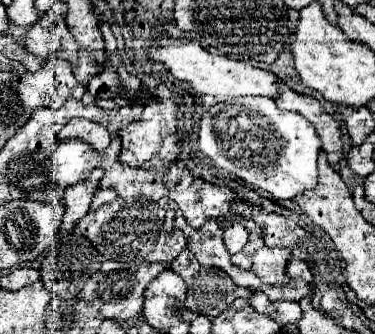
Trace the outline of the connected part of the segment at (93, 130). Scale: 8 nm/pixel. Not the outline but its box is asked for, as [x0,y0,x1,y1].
[59,118,111,152]

